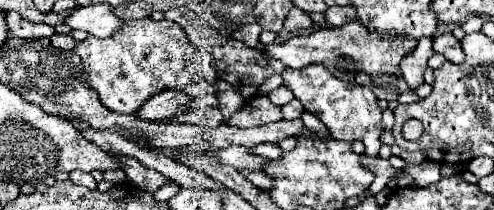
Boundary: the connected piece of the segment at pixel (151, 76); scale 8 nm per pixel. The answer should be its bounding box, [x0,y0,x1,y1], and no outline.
[72,18,216,114]

